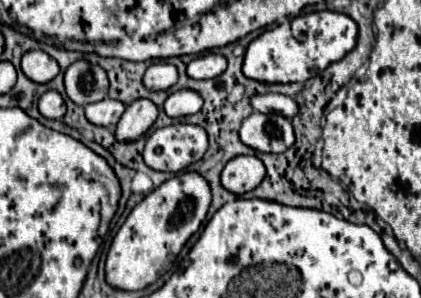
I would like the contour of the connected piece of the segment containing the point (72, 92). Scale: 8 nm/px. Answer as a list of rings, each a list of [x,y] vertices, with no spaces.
[[[78,60],[64,72],[64,86],[68,98],[74,104],[86,106],[106,98],[108,76],[100,66],[92,66],[86,60]]]

